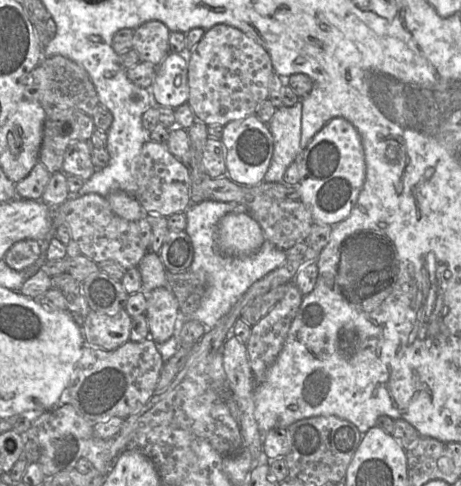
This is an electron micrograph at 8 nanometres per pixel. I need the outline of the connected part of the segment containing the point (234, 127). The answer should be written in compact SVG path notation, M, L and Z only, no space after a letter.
M255 114L231 121L223 126L220 140L225 147L226 176L244 186L254 186L264 181L273 155L273 137L267 124Z

